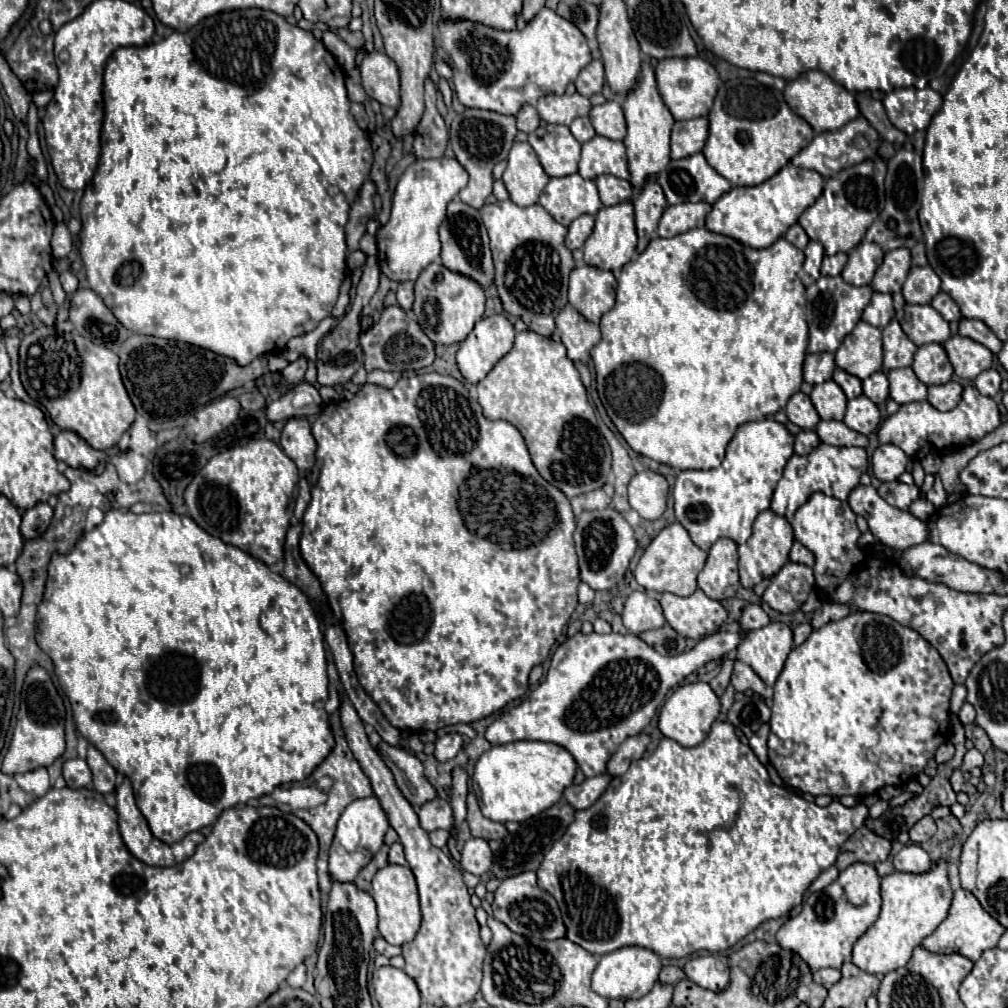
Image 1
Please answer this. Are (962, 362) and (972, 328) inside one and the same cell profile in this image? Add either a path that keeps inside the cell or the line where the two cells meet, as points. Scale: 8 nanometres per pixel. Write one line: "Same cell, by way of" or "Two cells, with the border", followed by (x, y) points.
Two cells, with the border (959, 334), (963, 337), (970, 337), (973, 341), (977, 341), (977, 343), (981, 343), (981, 345), (984, 345), (994, 354)

